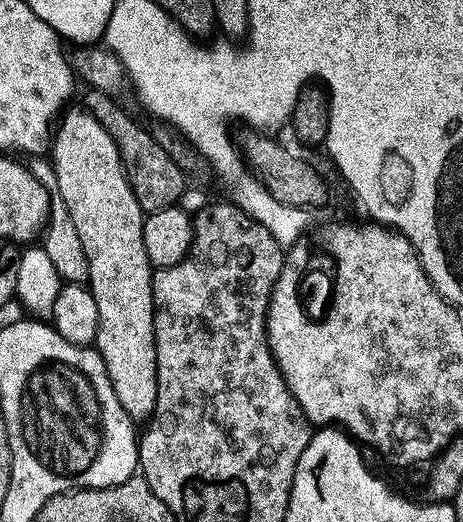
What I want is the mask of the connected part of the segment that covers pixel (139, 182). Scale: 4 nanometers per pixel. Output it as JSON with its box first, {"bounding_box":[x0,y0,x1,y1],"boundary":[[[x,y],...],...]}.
{"bounding_box":[87,90,186,214],"boundary":[[[95,90],[89,91],[88,94],[87,111],[91,112],[93,118],[104,127],[106,134],[110,134],[110,138],[114,138],[128,180],[132,183],[134,194],[145,214],[177,207],[184,196],[184,182],[186,182],[184,172],[171,160],[169,154],[166,154],[153,133],[139,128],[128,117],[127,112],[115,104],[116,100],[111,95]]]}

